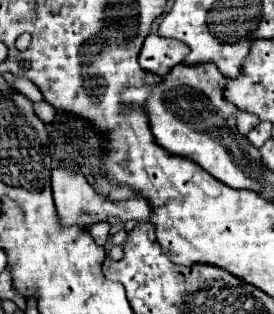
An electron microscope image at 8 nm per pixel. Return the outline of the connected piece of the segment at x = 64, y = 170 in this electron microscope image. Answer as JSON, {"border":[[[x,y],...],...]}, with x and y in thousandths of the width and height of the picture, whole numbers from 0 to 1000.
{"border":[[[212,525],[190,538],[190,608],[197,608],[197,640],[204,640],[219,717],[234,717],[234,723],[248,723],[248,717],[328,723],[328,717],[365,710],[365,704],[423,717],[423,710],[460,710],[474,697],[526,710],[547,697],[547,678],[555,678],[547,653],[518,627],[482,627],[482,634],[453,634],[453,640],[401,640],[401,634],[358,621],[321,589],[314,564],[292,545],[263,545],[234,525]]]}

